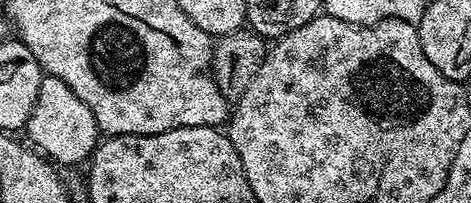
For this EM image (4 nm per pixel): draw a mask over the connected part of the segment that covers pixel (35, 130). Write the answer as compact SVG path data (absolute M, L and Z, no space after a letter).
M47 74L41 75L38 98L26 125L27 132L27 139L45 157L62 164L80 164L83 160L85 163L98 147L98 129L90 106L86 106L86 102L66 86L66 82Z

